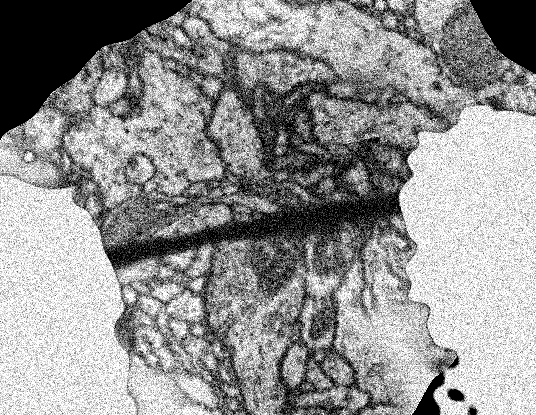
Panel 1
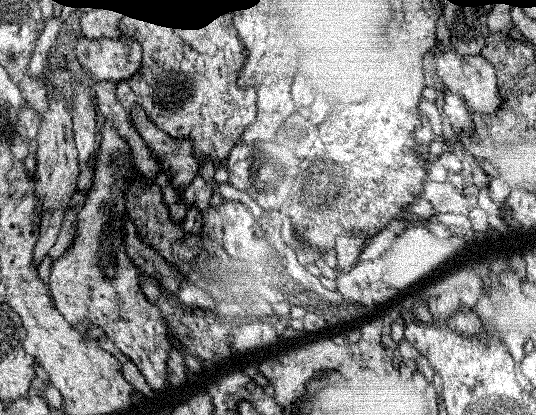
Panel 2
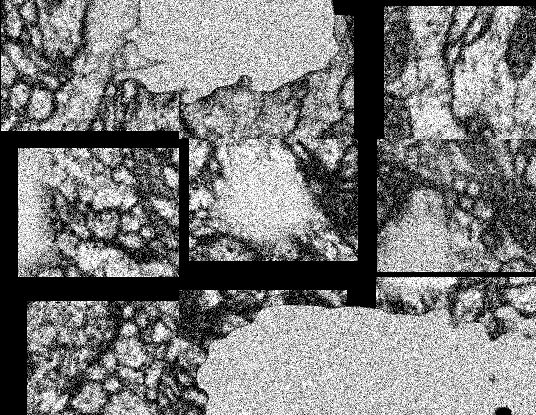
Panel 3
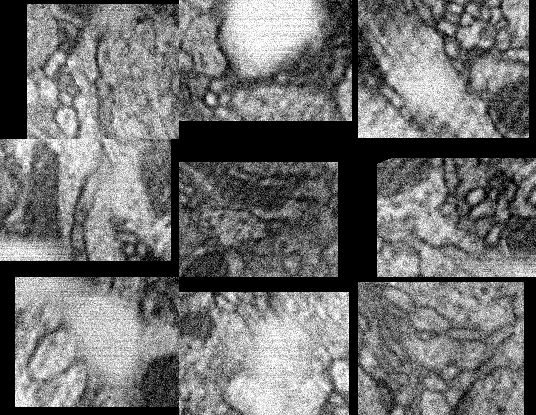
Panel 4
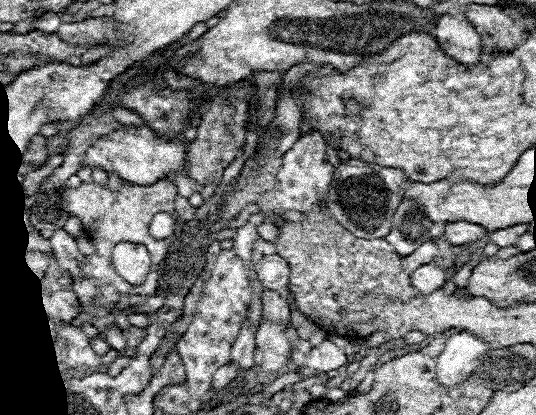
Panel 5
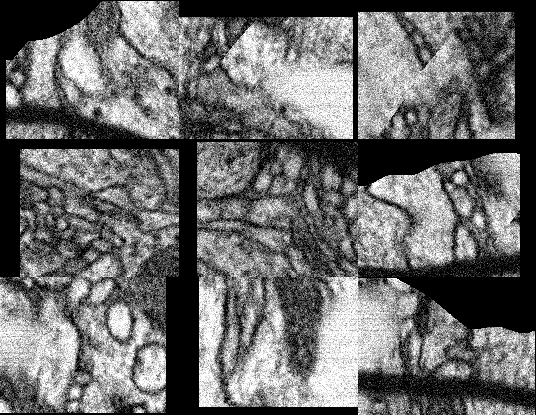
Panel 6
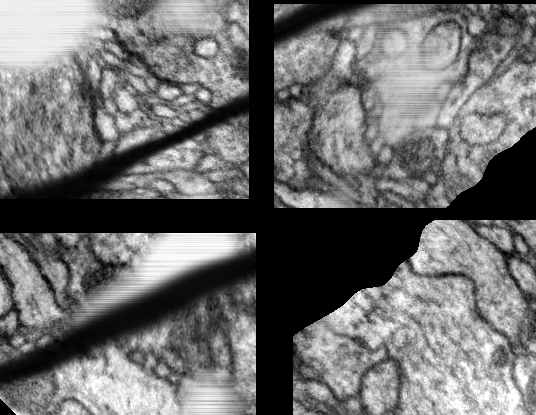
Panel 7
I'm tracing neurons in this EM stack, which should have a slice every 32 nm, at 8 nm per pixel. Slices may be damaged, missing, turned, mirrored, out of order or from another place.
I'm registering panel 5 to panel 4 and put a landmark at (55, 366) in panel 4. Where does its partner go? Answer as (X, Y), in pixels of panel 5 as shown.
(469, 35)

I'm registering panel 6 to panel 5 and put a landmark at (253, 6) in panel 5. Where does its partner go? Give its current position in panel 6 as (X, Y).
(275, 398)

